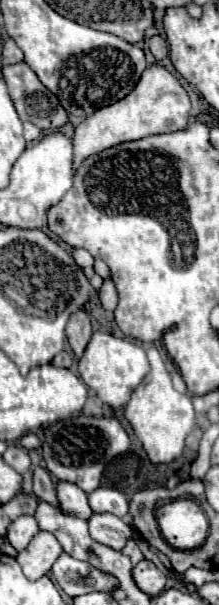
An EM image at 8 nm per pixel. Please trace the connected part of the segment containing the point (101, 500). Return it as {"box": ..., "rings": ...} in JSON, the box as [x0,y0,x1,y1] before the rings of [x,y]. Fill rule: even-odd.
{"box":[89,488,127,516],"rings":[[[97,488],[95,492],[89,494],[89,506],[93,512],[103,514],[115,514],[115,516],[125,516],[127,514],[127,498],[123,492],[113,490],[113,488]]]}

